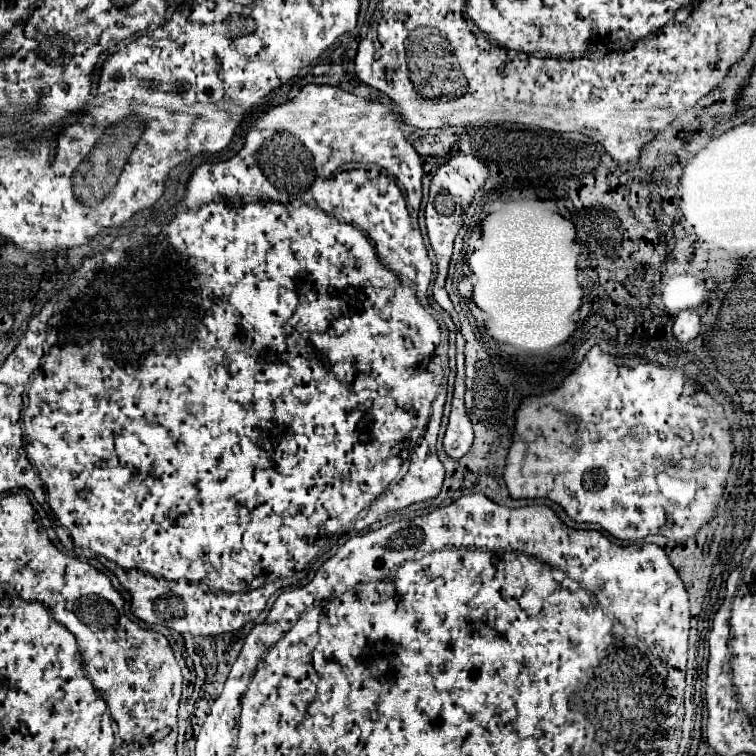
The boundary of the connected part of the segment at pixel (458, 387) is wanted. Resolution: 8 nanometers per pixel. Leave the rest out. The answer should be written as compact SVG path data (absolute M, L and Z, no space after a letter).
M459 346L457 350L457 378L455 378L455 392L453 392L453 406L451 406L451 416L449 416L449 426L443 436L443 446L445 452L459 460L465 456L473 444L473 428L471 420L465 412L463 404L465 396L465 372L463 372L463 350Z

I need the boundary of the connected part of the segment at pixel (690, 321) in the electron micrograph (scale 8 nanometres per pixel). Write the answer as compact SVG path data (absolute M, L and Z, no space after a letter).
M681 312L673 324L673 336L681 342L681 344L687 344L691 340L697 338L699 334L699 316L695 312Z

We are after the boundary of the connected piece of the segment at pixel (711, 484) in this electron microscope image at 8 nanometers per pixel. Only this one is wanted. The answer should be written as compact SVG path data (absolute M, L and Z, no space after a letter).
M593 346L585 360L579 364L579 368L565 378L563 386L543 394L539 398L525 398L523 404L517 410L517 424L515 424L515 438L509 448L507 466L503 472L507 490L511 498L549 498L563 506L563 510L575 520L575 522L595 522L605 532L619 540L641 540L649 534L665 534L669 530L669 540L685 542L691 538L713 514L719 504L719 498L725 488L727 472L731 466L733 456L733 442L729 434L729 422L723 416L723 406L715 402L707 392L697 388L691 380L683 376L681 370L667 370L653 362L643 362L636 358L607 356L601 352L601 348Z

